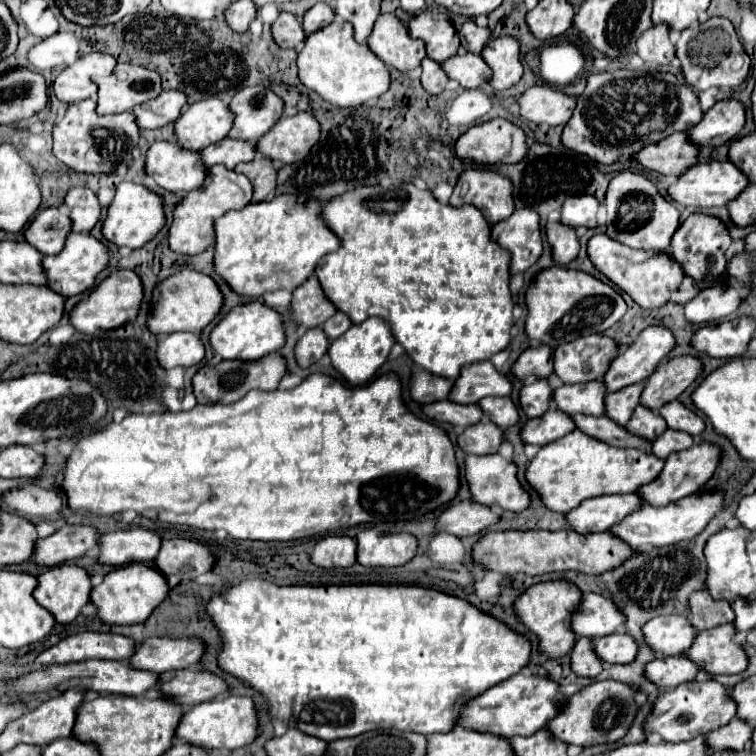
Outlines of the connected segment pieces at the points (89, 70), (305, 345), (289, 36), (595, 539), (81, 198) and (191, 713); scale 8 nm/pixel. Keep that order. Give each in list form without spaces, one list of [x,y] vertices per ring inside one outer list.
[[[89,53],[81,57],[75,65],[63,69],[53,83],[55,95],[63,103],[77,103],[83,99],[97,97],[95,77],[111,75],[117,61],[109,53]]]
[[[321,327],[307,329],[295,347],[297,363],[301,367],[311,367],[327,353],[327,349],[329,349],[329,339],[327,339],[325,331]]]
[[[283,11],[279,19],[273,23],[273,39],[279,47],[295,47],[297,43],[305,41],[303,25],[297,21],[295,15]]]
[[[487,531],[487,535],[475,543],[473,557],[477,565],[499,571],[503,575],[527,573],[527,575],[543,575],[551,571],[581,571],[589,575],[599,575],[609,569],[617,569],[627,559],[631,559],[637,551],[627,547],[623,539],[607,533],[577,533],[577,531]]]
[[[87,187],[71,189],[71,193],[67,195],[67,205],[71,207],[73,231],[77,233],[91,231],[101,219],[101,203],[97,195]]]
[[[225,697],[225,699],[215,699],[215,701],[205,701],[203,705],[191,707],[177,729],[177,737],[193,743],[207,747],[211,751],[217,749],[239,749],[245,745],[251,745],[259,735],[259,717],[257,709],[251,697]]]

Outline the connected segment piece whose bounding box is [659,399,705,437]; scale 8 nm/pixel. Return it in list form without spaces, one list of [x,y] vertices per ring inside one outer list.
[[[679,399],[677,401],[669,401],[667,405],[663,405],[659,409],[659,415],[667,421],[667,425],[671,429],[677,431],[687,431],[693,437],[699,437],[705,429],[705,421],[691,409],[687,409]]]

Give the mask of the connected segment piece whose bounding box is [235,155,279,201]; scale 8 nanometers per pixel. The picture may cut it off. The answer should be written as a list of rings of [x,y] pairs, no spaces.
[[[265,155],[255,157],[249,163],[239,163],[235,167],[235,171],[245,173],[251,181],[255,181],[255,193],[253,193],[253,201],[263,201],[267,197],[275,195],[275,187],[277,187],[277,165],[275,161],[271,161]]]

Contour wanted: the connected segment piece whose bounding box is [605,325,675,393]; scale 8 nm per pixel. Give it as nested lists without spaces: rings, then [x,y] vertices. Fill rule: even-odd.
[[[653,325],[641,331],[635,343],[625,353],[621,353],[613,361],[611,371],[607,371],[607,391],[613,393],[623,389],[625,385],[645,381],[655,371],[659,361],[671,353],[671,347],[675,347],[675,335],[671,333],[671,329]]]

